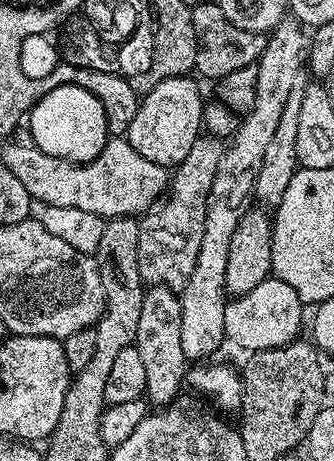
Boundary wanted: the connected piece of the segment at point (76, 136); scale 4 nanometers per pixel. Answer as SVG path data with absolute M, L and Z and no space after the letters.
M59 85L51 89L32 106L27 122L33 145L47 155L66 159L67 162L92 162L101 154L110 137L108 113L99 95L80 85Z

